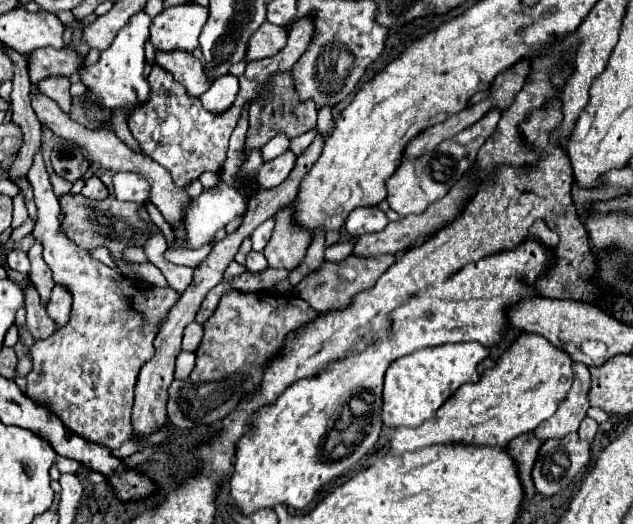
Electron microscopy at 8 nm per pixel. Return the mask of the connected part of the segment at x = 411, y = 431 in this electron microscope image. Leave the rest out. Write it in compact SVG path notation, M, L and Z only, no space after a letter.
M522 332L516 338L516 342L496 360L496 364L482 374L478 384L464 384L434 414L434 418L426 420L418 428L404 428L404 426L396 428L394 438L390 442L390 454L414 452L418 448L432 446L432 444L454 444L454 442L466 442L466 444L476 444L476 446L506 446L510 442L510 438L536 430L540 422L548 420L558 410L558 404L566 398L566 394L572 386L572 380L574 380L572 364L574 364L574 360L570 358L570 354L556 348L544 336L532 334L532 332Z

